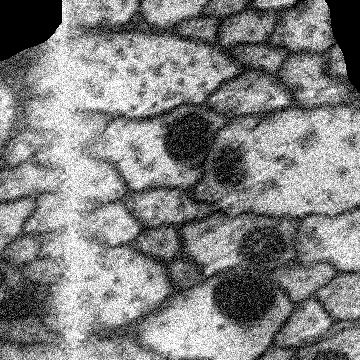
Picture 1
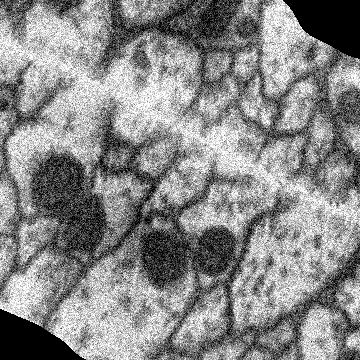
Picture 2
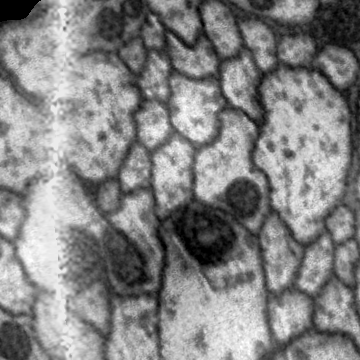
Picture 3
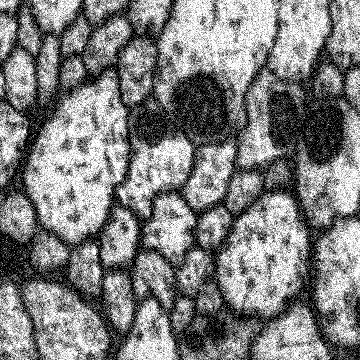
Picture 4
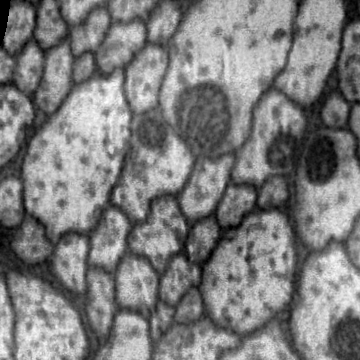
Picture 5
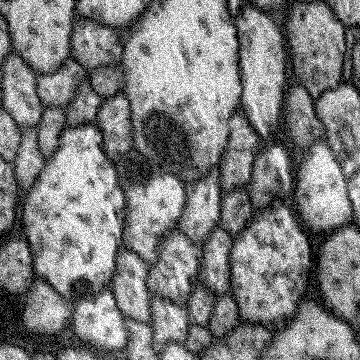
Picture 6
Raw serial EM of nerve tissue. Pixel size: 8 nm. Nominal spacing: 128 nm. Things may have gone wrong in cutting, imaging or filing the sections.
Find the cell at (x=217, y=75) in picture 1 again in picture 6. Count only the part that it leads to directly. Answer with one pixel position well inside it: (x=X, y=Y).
(x=75, y=216)

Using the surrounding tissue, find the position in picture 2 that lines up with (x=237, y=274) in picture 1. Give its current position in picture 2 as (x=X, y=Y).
(x=77, y=200)

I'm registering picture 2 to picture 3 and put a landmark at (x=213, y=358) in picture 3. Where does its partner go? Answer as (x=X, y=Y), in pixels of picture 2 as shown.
(x=89, y=345)

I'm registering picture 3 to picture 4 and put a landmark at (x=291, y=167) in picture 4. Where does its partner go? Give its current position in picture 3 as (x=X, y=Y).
(x=95, y=202)

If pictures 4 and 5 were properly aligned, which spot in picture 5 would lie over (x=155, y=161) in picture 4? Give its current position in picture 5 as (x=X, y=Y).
(x=153, y=159)

